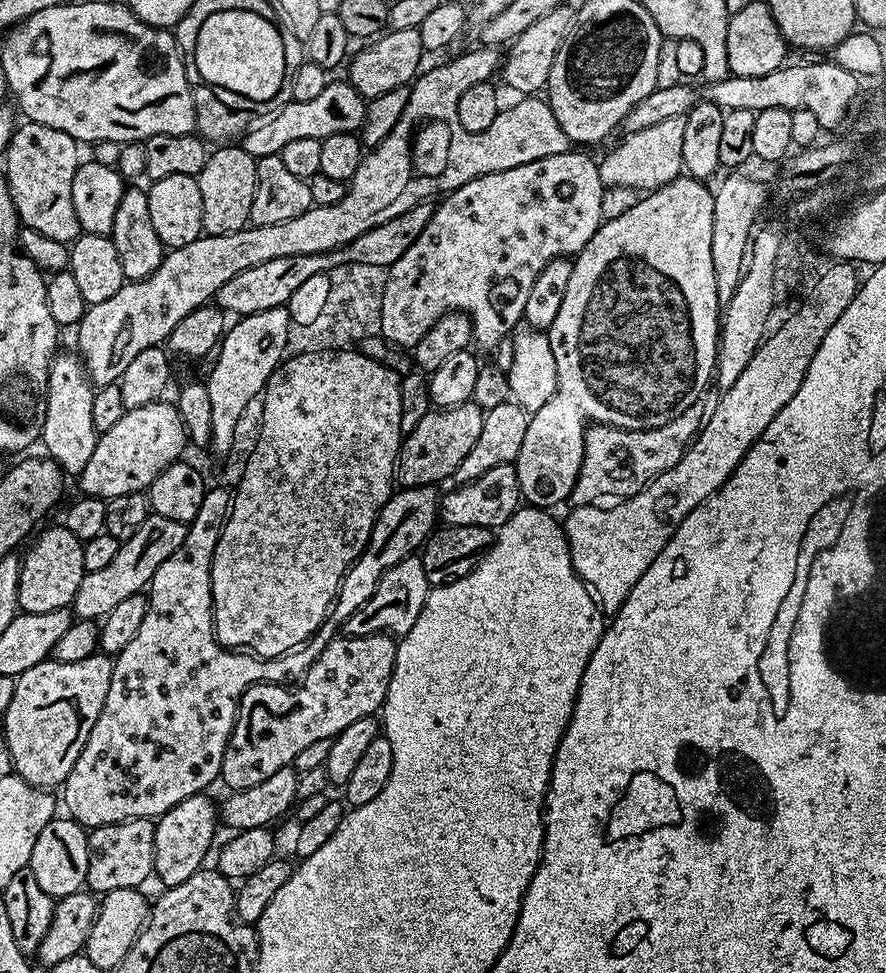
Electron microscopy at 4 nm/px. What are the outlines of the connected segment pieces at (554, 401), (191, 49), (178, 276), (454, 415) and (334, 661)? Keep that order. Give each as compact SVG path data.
M681 174L662 188L653 188L641 195L636 205L619 214L613 220L604 220L600 229L586 242L586 246L576 253L572 260L570 282L566 286L566 294L562 297L562 306L558 309L558 318L546 330L550 342L550 350L557 362L557 392L537 412L531 413L526 426L526 438L522 442L522 450L518 450L516 473L521 497L525 501L534 502L535 507L545 510L555 509L555 504L564 504L568 499L570 486L575 484L582 458L584 457L584 430L590 424L609 424L626 431L654 430L664 422L674 422L690 406L701 403L704 391L708 388L708 380L713 379L716 370L717 341L720 339L722 305L719 302L715 284L714 261L711 258L711 230L714 226L713 189L707 188L703 179L689 178Z
M256 11L256 16L260 16L260 20L268 20L268 25L276 31L276 36L280 40L280 53L284 56L284 73L280 76L280 85L277 86L276 92L272 92L272 96L268 96L268 100L256 100L256 104L252 104L252 108L248 108L248 104L228 104L228 100L224 100L224 96L216 96L216 84L212 84L212 80L204 80L204 72L200 72L200 60L196 60L196 44L189 43L186 48L185 67L196 111L196 132L205 141L213 140L213 145L216 146L228 146L239 141L245 132L249 132L251 128L255 128L264 120L270 119L278 109L292 101L294 74L306 60L305 45L298 38L294 38L294 34L290 34L289 28L282 23L282 18L277 12L261 14Z
M476 46L473 52L464 52L429 72L421 71L408 88L406 110L402 110L398 126L390 130L390 134L377 148L365 155L364 161L354 170L352 179L347 181L345 194L338 202L315 205L298 214L298 218L274 222L274 226L245 226L234 234L221 236L201 234L194 242L186 242L186 246L165 251L164 261L145 280L127 281L118 290L118 294L106 298L106 302L87 305L75 332L77 331L76 344L80 347L78 355L89 381L96 386L117 383L126 366L130 366L137 354L147 348L163 345L174 326L178 326L178 322L182 322L182 318L186 318L190 310L209 303L216 291L230 282L230 278L234 278L234 274L242 274L242 270L250 270L250 266L258 266L258 262L270 262L270 258L290 258L298 254L333 252L335 248L344 248L354 242L358 234L374 230L374 226L382 226L382 222L390 222L390 218L398 218L398 214L406 214L406 210L410 210L415 204L425 203L432 198L428 196L439 197L452 192L482 174L526 166L526 162L538 162L538 158L550 158L554 154L569 151L568 136L562 126L558 126L558 118L554 118L554 110L544 98L517 99L520 101L513 108L501 107L494 122L490 122L486 130L462 130L462 122L458 122L458 98L462 98L463 92L470 90L470 86L483 80L491 81L495 72L497 75L501 60L499 47Z
M474 403L459 404L453 408L436 408L428 411L425 417L418 422L412 433L403 437L400 454L396 457L396 466L394 469L394 480L400 488L417 488L418 486L439 485L439 480L448 480L452 471L474 450L474 442L478 442L478 434L482 434L482 422L484 421L484 409Z
M387 632L370 634L369 636L337 635L330 641L326 650L310 666L310 670L299 681L298 686L283 684L255 684L242 694L240 705L236 711L236 721L226 746L226 754L222 758L219 779L224 780L228 790L239 790L258 786L258 782L266 782L270 774L280 768L287 768L295 761L306 746L314 742L331 740L350 722L358 722L358 718L379 713L388 697L390 678L396 661L397 641Z

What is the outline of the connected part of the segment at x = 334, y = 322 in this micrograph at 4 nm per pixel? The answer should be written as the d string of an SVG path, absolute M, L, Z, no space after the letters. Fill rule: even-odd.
M344 263L328 273L330 298L317 320L309 324L289 325L285 359L302 354L344 350L359 344L367 337L377 336L381 330L382 294L387 280L387 269L365 266L362 263Z

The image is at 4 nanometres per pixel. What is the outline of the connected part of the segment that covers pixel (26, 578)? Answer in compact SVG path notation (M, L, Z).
M63 526L48 528L40 537L38 536L31 541L32 549L26 554L23 553L22 556L20 608L26 612L45 612L46 610L67 608L71 605L74 594L78 590L78 582L82 582L85 574L82 566L84 545Z

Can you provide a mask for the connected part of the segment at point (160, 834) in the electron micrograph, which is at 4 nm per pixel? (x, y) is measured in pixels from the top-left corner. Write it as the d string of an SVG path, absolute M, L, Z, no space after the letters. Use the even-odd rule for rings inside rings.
M208 794L191 796L178 806L174 806L168 812L155 821L156 833L154 834L154 872L160 875L161 885L164 888L173 888L186 878L190 878L195 872L205 867L208 851L212 848L212 839L216 836L216 824L218 825L218 808Z

